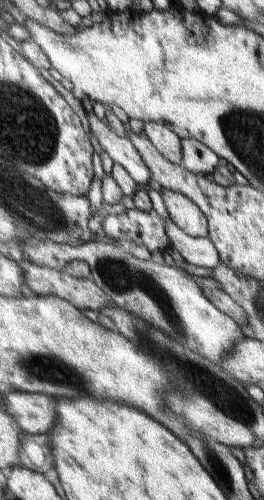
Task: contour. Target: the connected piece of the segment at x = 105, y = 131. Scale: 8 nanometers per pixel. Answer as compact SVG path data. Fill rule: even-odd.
M89 116L89 126L91 126L91 132L95 134L95 138L99 140L101 148L109 154L109 158L113 162L117 162L119 166L123 166L123 170L135 180L137 186L147 188L147 184L151 182L151 170L145 166L143 158L139 156L139 152L131 144L131 140L127 136L125 138L117 136L105 124L105 120L99 120L95 116Z

